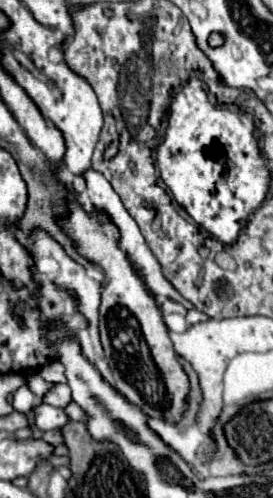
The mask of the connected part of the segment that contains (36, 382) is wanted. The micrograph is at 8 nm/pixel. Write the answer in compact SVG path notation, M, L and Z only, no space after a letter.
M34 375L32 379L28 379L28 389L30 389L38 399L42 399L52 387L54 387L54 383L44 381L40 375Z

